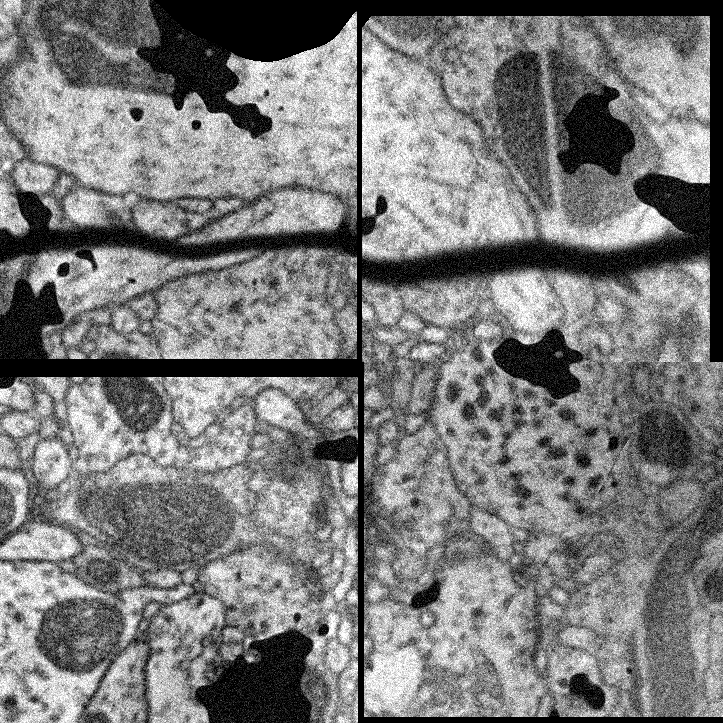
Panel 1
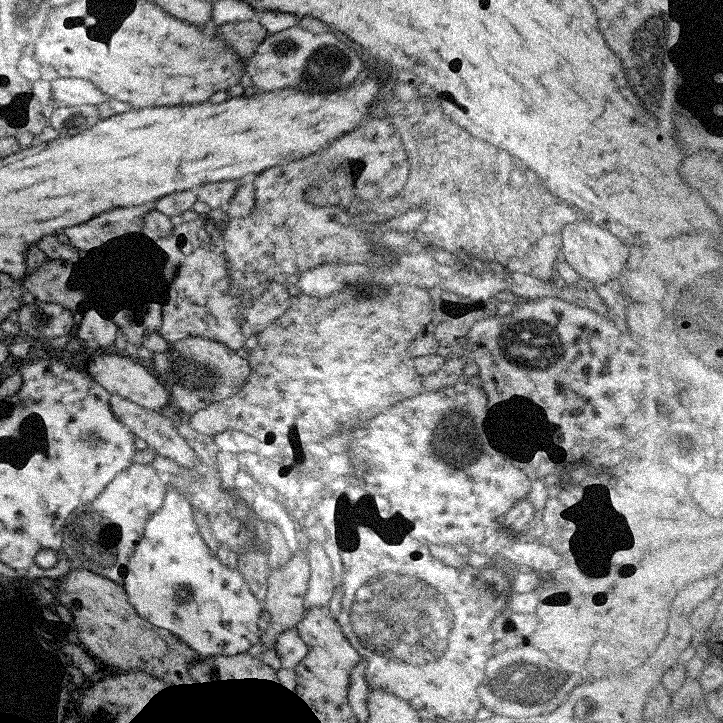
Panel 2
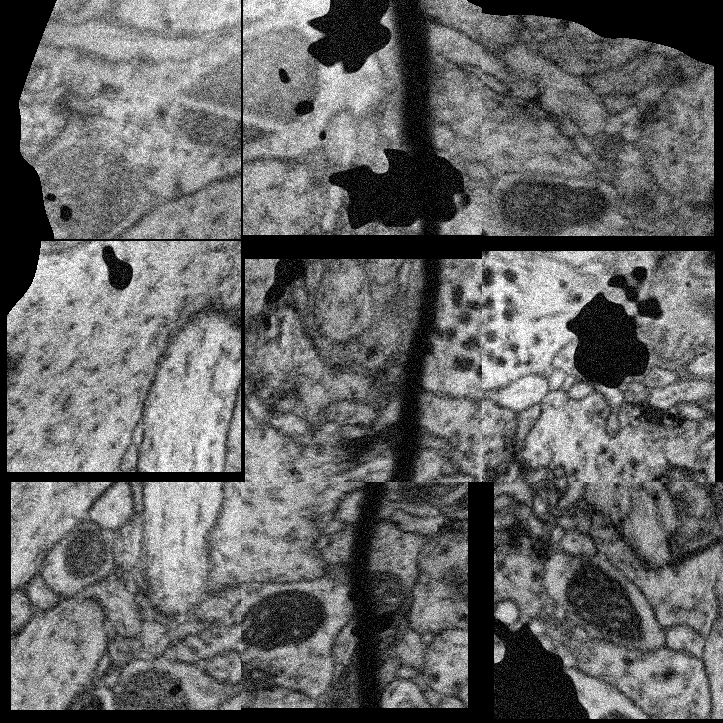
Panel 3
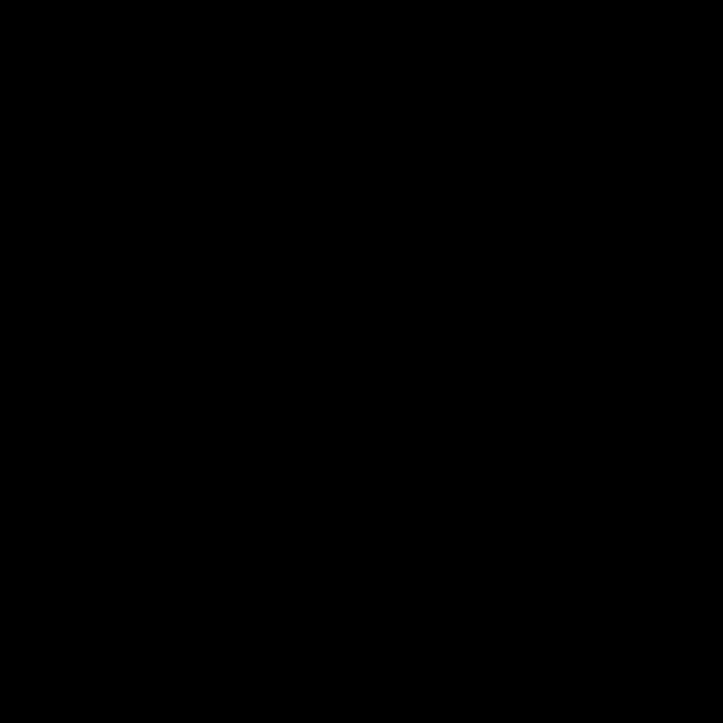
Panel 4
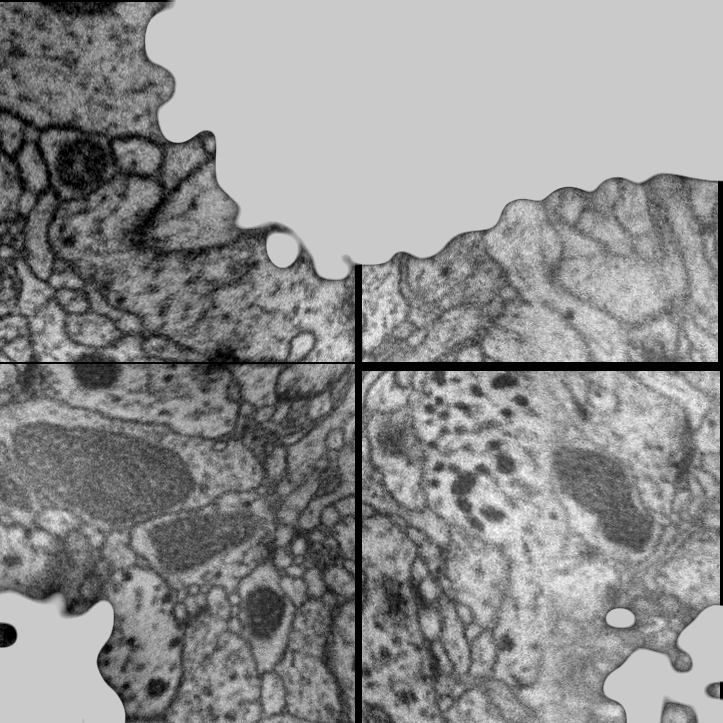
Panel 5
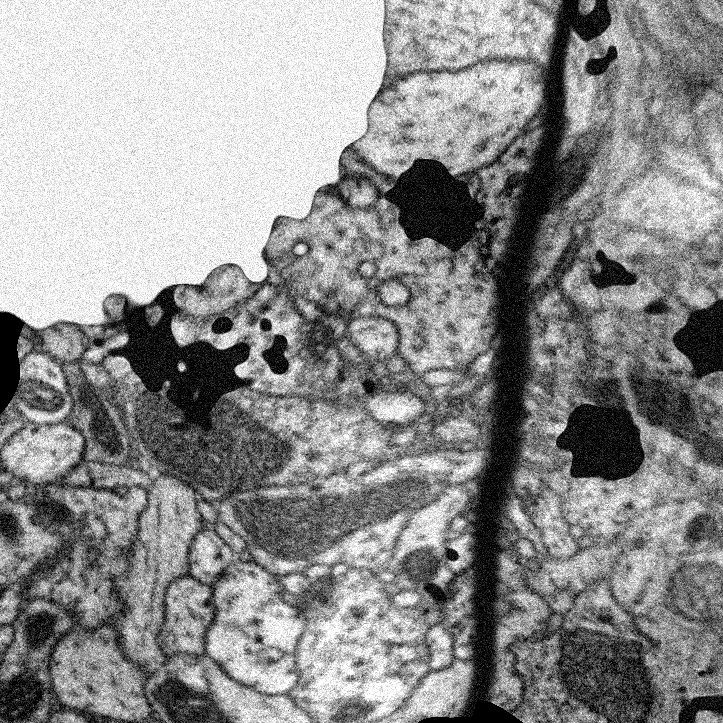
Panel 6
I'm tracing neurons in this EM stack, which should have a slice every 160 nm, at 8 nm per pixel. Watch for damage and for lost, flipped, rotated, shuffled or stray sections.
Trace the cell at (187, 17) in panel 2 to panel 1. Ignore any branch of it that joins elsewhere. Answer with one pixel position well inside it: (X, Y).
(95, 211)

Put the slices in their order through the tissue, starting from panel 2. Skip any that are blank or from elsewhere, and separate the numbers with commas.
2, 1, 3, 5, 6

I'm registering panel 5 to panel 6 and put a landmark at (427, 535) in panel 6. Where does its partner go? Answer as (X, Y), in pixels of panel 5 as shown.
(272, 565)

